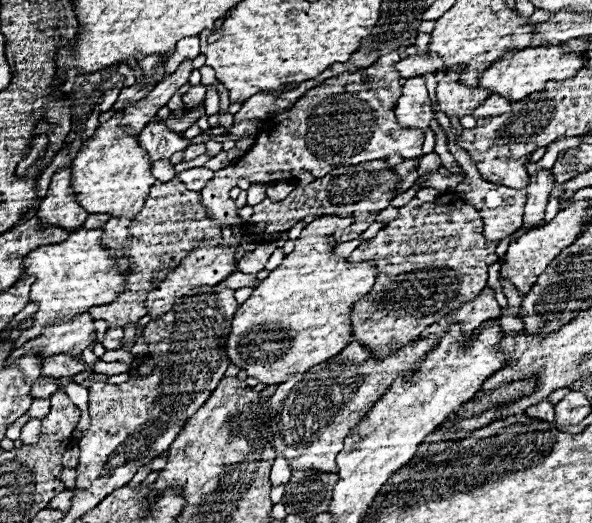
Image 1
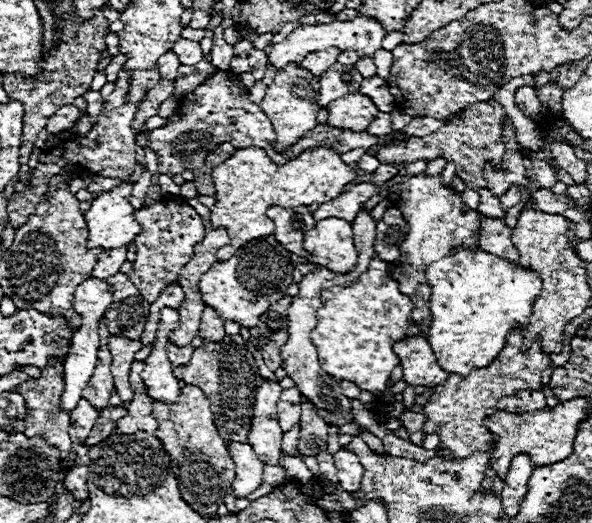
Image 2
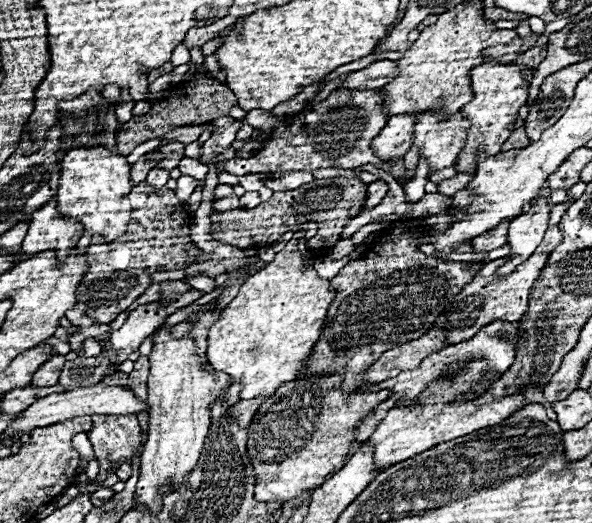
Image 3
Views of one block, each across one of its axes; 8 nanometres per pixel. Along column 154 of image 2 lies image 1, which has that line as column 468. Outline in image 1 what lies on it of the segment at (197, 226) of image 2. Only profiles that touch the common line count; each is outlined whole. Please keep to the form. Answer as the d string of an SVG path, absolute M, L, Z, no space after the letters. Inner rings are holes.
M440 194L434 202L420 202L414 198L402 206L396 220L388 222L388 226L380 230L376 238L360 244L350 256L350 262L372 260L378 268L378 280L374 288L358 304L354 304L352 338L382 358L388 356L394 348L400 348L402 344L408 344L420 336L420 332L438 322L450 310L456 310L460 304L472 300L486 286L490 264L500 260L496 254L498 242L486 240L482 232L484 222L478 210L462 202L458 194Z

